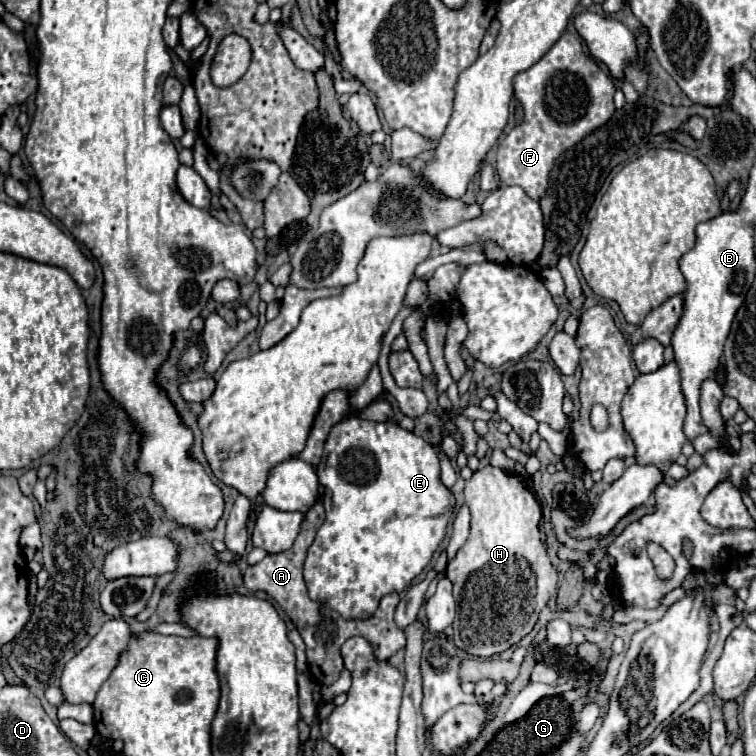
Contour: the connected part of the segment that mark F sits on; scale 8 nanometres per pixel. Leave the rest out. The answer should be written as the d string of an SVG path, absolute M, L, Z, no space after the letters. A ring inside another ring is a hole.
M564 32L532 68L514 78L514 96L524 108L524 120L498 144L496 172L500 180L508 186L516 184L530 198L540 200L554 160L614 114L614 92L616 86L606 68L584 54L578 38Z

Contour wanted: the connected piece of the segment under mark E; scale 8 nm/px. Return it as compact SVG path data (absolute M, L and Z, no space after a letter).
M356 416L340 420L330 428L324 454L318 478L324 486L326 520L308 548L304 580L312 600L326 602L344 618L368 618L384 594L402 592L432 560L456 500L440 480L438 452L414 448L412 432L398 428L396 422L370 422Z

